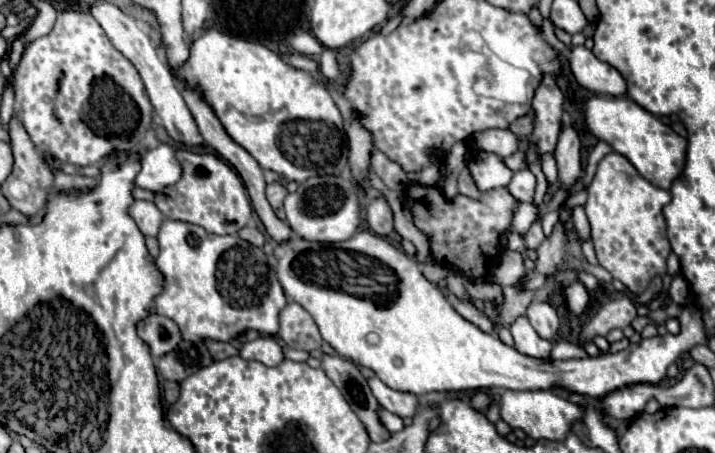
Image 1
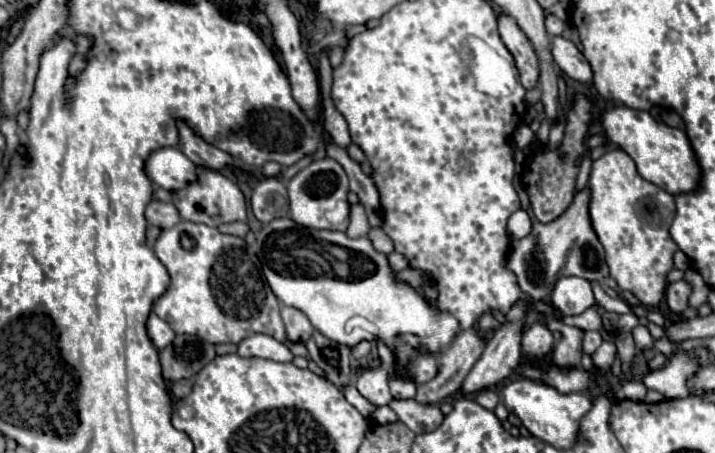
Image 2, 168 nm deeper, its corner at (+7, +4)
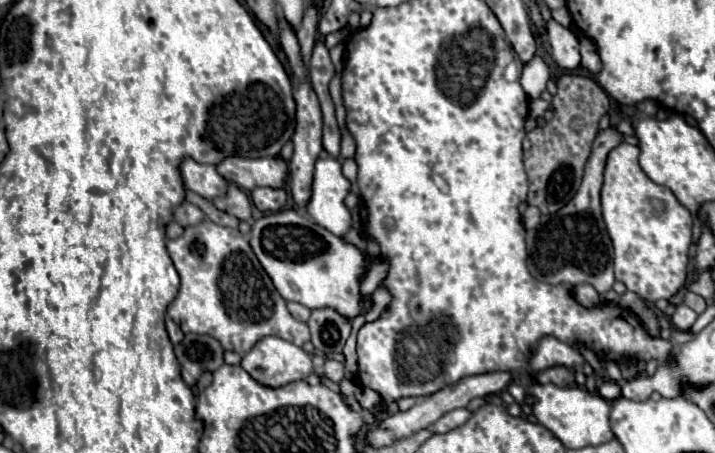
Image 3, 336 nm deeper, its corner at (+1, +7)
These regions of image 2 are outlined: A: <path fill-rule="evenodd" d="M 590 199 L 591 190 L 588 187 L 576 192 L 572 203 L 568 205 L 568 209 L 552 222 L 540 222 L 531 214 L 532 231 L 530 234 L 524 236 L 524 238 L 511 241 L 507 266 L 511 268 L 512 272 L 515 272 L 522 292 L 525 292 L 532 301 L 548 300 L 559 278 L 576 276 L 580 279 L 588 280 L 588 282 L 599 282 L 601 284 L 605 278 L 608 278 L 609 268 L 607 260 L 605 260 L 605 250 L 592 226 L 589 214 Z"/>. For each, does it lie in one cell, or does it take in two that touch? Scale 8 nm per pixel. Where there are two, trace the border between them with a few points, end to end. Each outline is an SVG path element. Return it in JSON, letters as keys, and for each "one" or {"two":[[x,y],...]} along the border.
{"A":"one"}

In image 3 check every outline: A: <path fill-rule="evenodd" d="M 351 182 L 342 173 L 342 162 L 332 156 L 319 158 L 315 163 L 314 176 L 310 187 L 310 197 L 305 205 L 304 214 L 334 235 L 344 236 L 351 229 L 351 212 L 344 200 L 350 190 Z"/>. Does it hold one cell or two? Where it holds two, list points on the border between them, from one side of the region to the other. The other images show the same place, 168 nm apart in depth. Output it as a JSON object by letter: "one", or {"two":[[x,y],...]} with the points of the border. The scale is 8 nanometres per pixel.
{"A":"one"}

